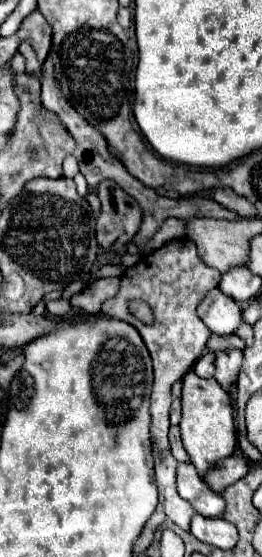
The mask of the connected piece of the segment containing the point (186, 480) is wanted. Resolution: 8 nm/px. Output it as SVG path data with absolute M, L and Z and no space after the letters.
M181 462L177 466L177 492L191 502L191 506L207 516L207 518L217 518L223 514L225 510L225 502L221 498L221 494L215 494L205 482L203 478L199 478L197 470L193 464L185 464Z

